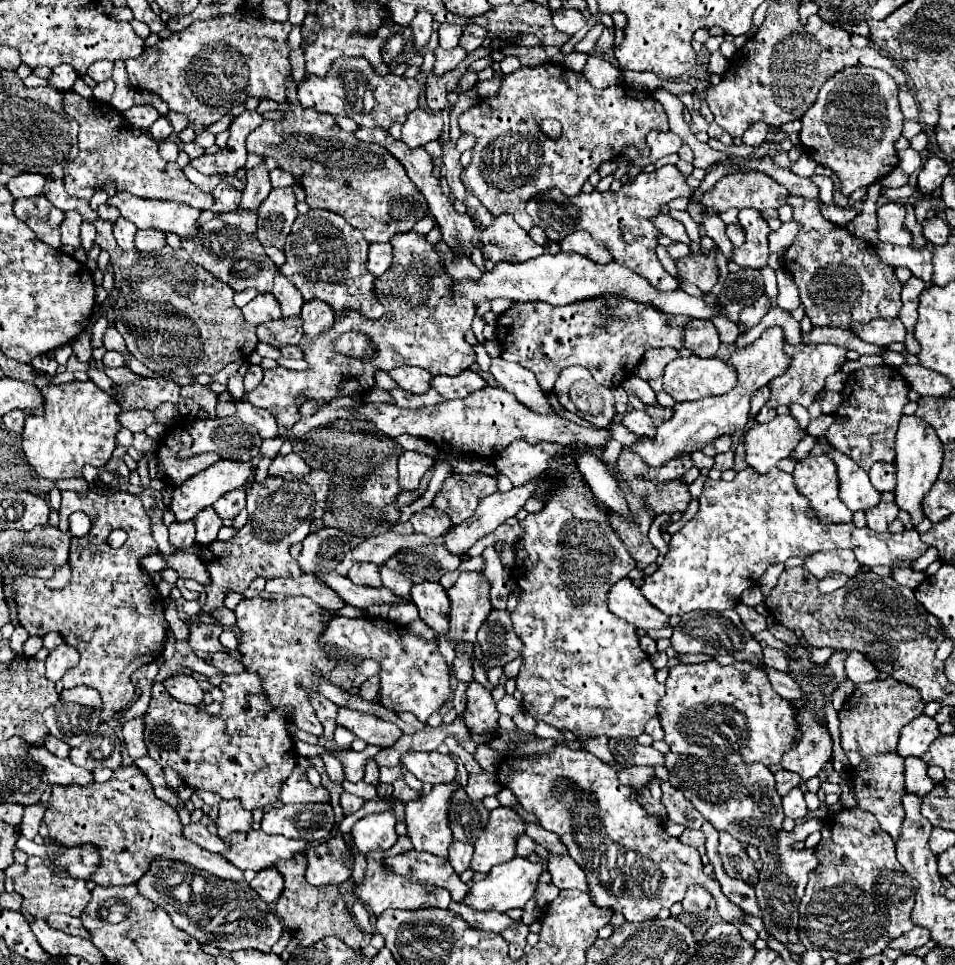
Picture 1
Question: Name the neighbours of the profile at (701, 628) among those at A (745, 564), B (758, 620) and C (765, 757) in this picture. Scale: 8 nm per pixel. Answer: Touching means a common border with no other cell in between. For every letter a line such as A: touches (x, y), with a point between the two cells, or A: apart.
A: touches (707, 611)
B: touches (742, 622)
C: touches (751, 663)

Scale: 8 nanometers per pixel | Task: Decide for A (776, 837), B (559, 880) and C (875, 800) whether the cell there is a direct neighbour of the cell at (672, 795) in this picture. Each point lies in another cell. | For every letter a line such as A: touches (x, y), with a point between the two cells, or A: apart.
A: touches (693, 806)
B: apart
C: apart

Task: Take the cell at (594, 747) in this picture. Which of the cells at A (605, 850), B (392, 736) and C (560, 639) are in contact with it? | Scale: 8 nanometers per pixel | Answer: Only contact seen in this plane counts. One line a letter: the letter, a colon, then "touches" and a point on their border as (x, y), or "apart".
A: touches (600, 759)
B: apart
C: touches (595, 736)

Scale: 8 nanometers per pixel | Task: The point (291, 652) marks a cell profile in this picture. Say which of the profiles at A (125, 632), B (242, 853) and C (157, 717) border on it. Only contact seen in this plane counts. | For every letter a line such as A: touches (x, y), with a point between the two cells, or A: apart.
A: apart
B: apart
C: touches (262, 692)

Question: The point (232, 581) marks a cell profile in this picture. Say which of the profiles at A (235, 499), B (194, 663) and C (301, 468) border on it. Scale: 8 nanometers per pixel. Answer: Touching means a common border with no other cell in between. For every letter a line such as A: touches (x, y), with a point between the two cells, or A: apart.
A: touches (244, 498)
B: apart
C: touches (291, 474)

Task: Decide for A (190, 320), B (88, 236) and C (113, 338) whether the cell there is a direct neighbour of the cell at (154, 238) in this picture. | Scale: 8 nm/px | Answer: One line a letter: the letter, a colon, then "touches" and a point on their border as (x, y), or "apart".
A: touches (150, 250)
B: apart
C: apart

